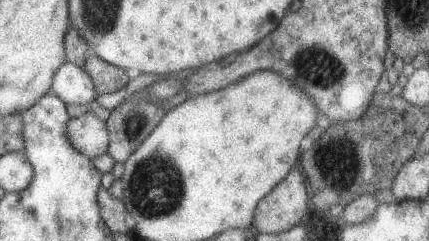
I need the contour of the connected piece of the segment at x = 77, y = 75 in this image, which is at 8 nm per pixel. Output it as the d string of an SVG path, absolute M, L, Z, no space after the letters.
M65 61L55 72L51 82L51 92L60 98L64 105L84 106L98 95L90 76L83 68Z

